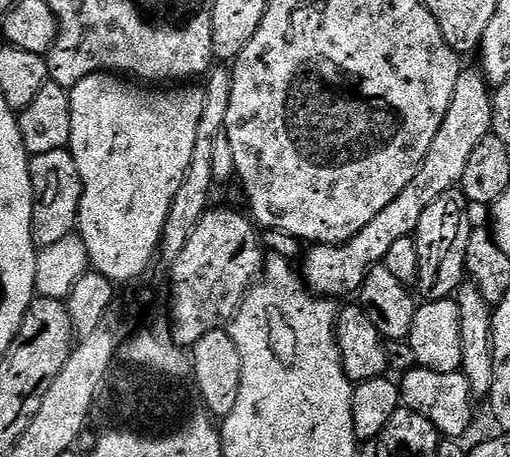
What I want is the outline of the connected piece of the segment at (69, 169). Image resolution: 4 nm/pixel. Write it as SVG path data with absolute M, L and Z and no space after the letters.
M69 148L48 151L44 155L30 157L30 178L32 179L32 199L34 200L32 235L35 246L39 250L43 250L52 247L52 243L60 243L60 239L71 236L78 228L78 212L82 198L80 167L76 167L76 159L71 155Z

